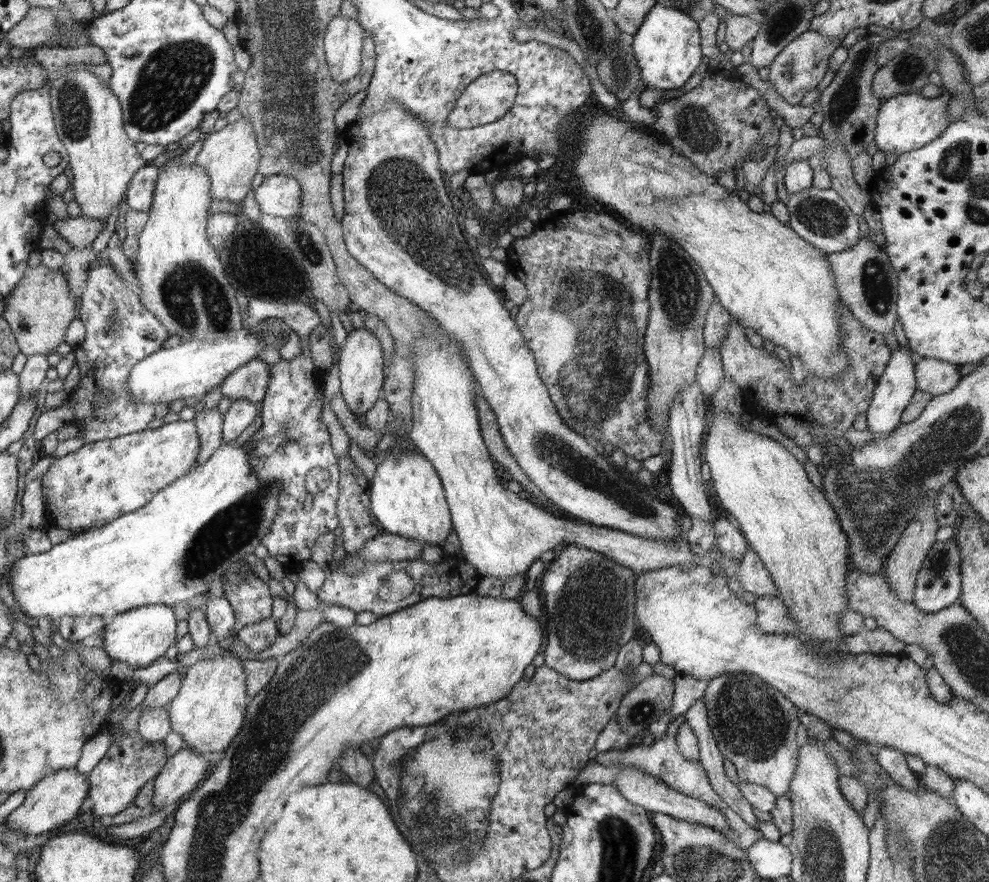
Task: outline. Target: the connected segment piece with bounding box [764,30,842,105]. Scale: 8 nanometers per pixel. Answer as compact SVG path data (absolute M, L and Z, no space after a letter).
M808 30L791 40L783 49L772 64L765 69L765 77L774 85L777 93L786 102L793 105L800 104L804 94L812 88L817 88L821 80L826 76L830 56L842 40L839 38L828 38L816 31Z

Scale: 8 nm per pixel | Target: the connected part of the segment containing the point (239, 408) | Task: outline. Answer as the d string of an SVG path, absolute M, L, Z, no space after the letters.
M246 399L234 401L223 416L223 439L224 442L235 440L256 420L259 413L259 405L250 403Z

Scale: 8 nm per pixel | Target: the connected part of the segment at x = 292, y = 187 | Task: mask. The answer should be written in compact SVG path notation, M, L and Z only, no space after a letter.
M288 175L265 177L255 190L256 202L263 214L282 218L298 218L302 210L302 185Z

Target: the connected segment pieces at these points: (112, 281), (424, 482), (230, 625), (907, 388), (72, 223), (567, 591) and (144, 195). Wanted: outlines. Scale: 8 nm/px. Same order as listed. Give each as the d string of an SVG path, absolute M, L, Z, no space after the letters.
M101 251L95 266L88 271L80 303L80 320L85 326L84 342L72 351L80 380L67 399L74 404L70 424L79 428L77 436L84 438L85 444L134 434L146 429L148 422L164 418L170 412L168 403L132 401L130 390L127 390L132 370L144 358L163 349L169 338L168 331L147 309L146 303L142 304L137 290L120 281L105 251Z
M414 449L393 455L382 455L377 459L376 472L370 482L371 510L379 522L382 523L384 533L396 534L415 540L420 544L443 546L446 538L453 529L449 506L445 497L442 480L439 478L435 466L428 462L424 455Z
M211 595L210 601L203 607L208 625L214 629L218 643L223 645L233 636L236 623L235 612L231 602L224 596Z
M899 347L892 352L886 370L878 378L872 401L870 401L870 407L866 411L868 432L883 436L898 428L904 410L908 407L913 394L917 391L914 368L915 363L906 348Z
M80 216L58 219L52 226L68 242L72 249L82 250L83 248L91 247L97 234L100 234L105 228L106 222Z
M563 545L558 548L557 555L546 565L540 580L540 590L544 592L544 606L548 615L546 648L542 652L548 668L572 680L587 681L615 666L617 654L636 634L638 626L634 618L637 575L638 572L606 556L593 556L586 547Z
M150 163L135 174L131 185L128 186L126 197L130 209L140 212L150 210L153 203L155 184L159 177L159 169L159 163Z

